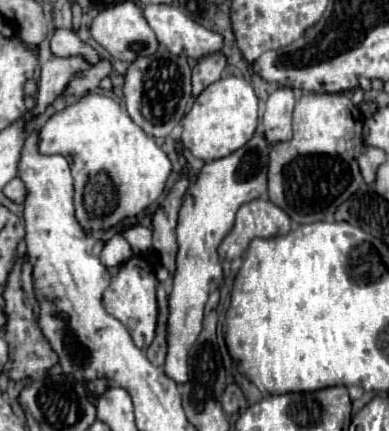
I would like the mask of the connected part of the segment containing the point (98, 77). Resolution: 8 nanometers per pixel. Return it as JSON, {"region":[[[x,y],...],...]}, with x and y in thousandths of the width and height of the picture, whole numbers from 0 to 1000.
{"region":[[[257,142],[252,151],[237,151],[231,160],[221,160],[211,169],[195,169],[180,183],[165,220],[216,220],[216,216],[247,206],[257,197],[257,188],[283,169],[283,160],[288,155],[283,155],[278,142]]]}

